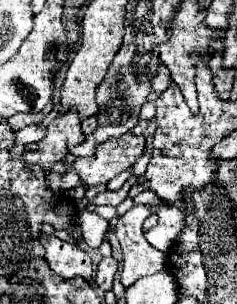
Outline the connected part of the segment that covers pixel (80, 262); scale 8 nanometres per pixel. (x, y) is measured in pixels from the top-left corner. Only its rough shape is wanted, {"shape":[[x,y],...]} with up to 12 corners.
{"shape":[[41,234],[45,260],[61,278],[93,278],[87,252]]}

